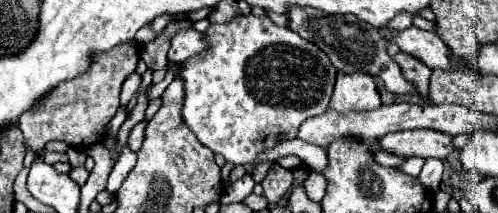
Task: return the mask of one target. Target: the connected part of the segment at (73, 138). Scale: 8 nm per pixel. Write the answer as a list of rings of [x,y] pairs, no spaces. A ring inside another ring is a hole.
[[[133,40],[113,47],[113,51],[105,51],[93,61],[93,67],[77,79],[69,83],[61,83],[57,91],[49,93],[49,99],[33,111],[33,115],[21,115],[19,129],[25,137],[25,147],[39,153],[49,141],[65,141],[69,147],[90,147],[99,140],[99,134],[107,130],[107,123],[113,119],[115,111],[119,109],[119,93],[121,85],[136,69],[140,59],[139,44]]]

